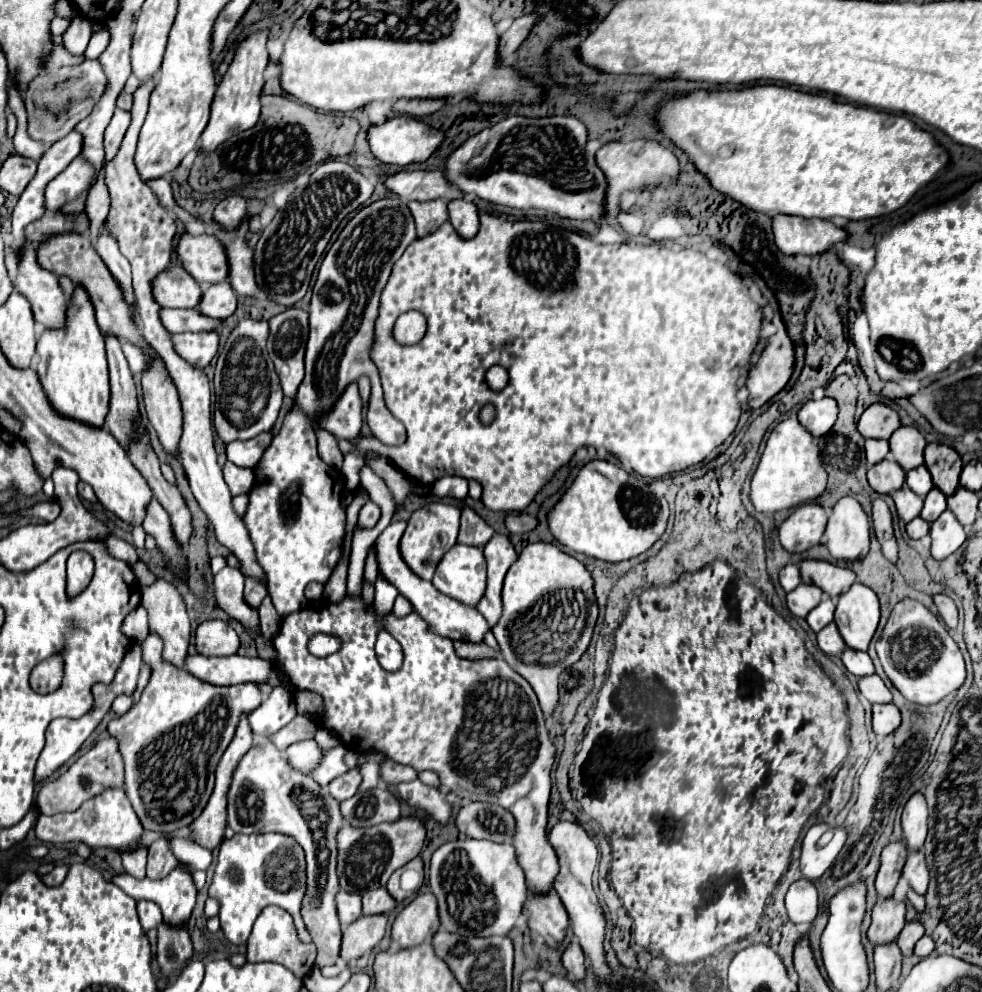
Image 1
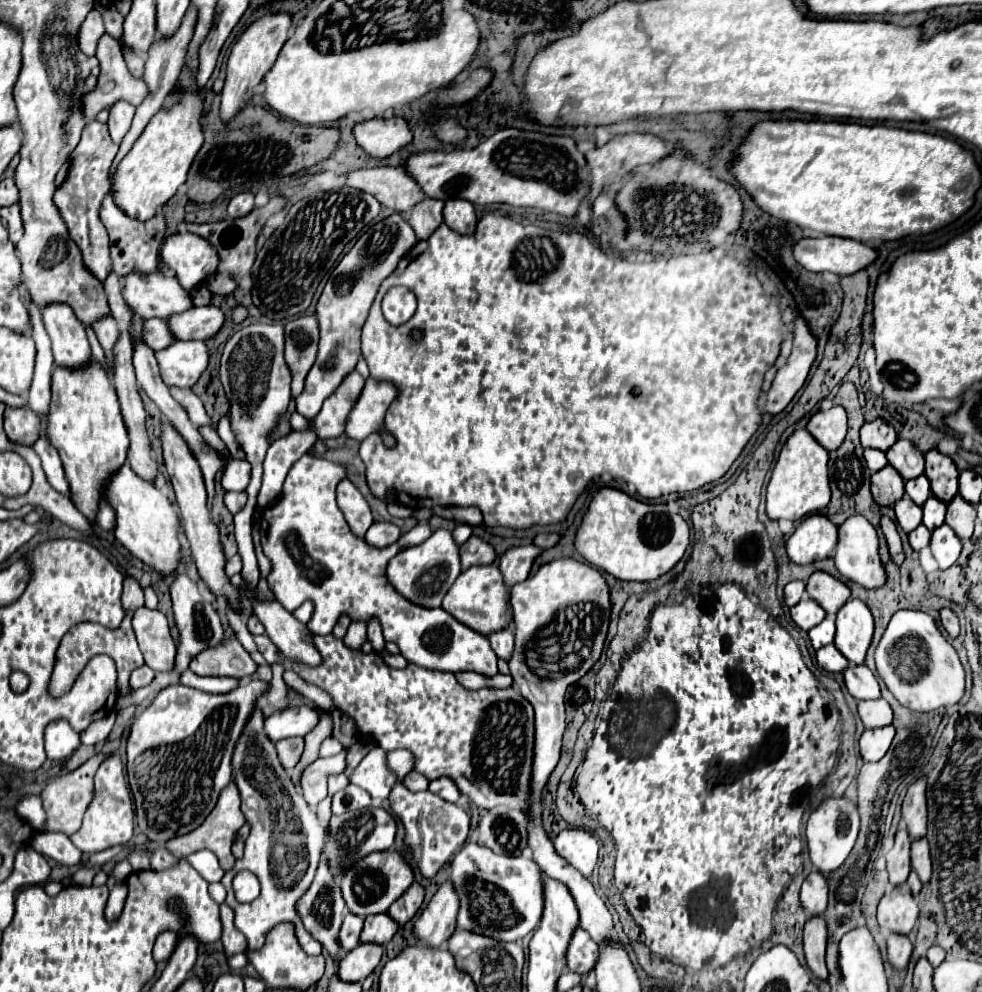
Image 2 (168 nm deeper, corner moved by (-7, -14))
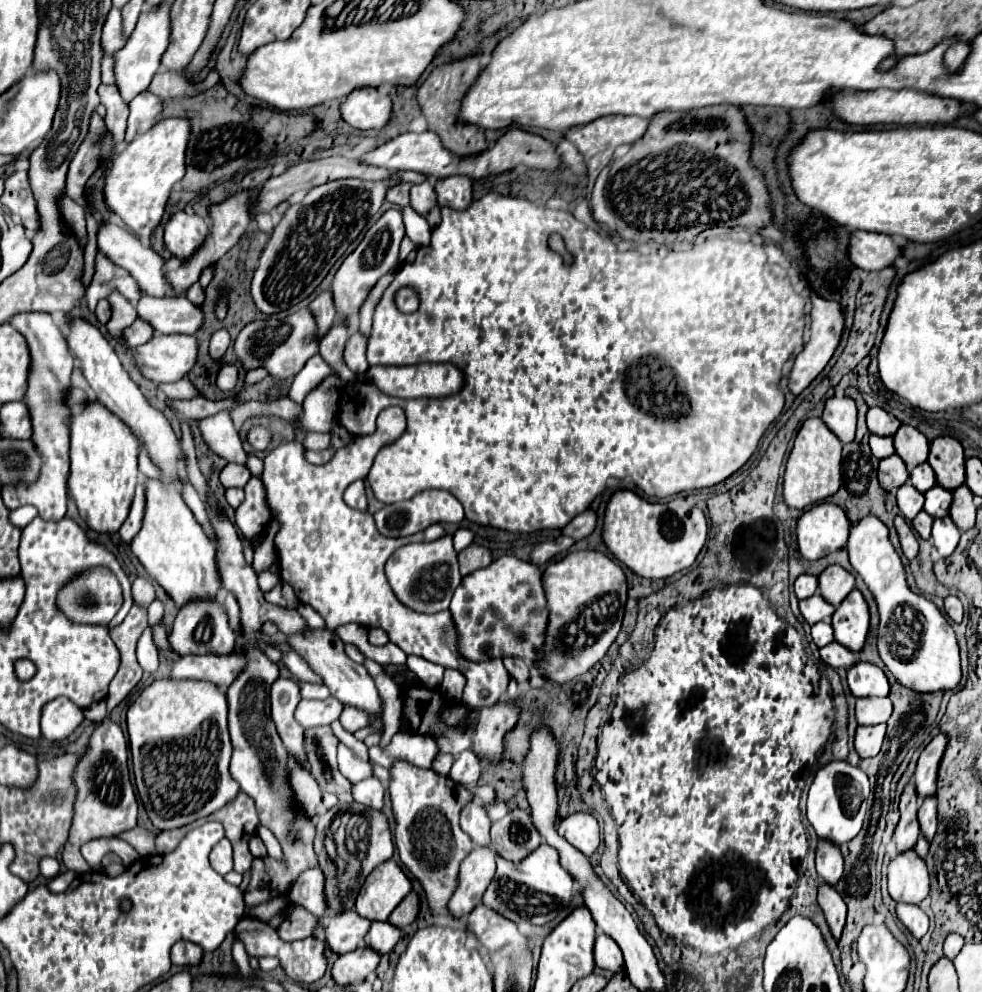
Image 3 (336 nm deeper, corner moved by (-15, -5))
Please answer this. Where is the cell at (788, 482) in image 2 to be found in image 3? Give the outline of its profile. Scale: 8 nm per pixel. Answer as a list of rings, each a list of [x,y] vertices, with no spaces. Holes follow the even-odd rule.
[[[811,417],[801,425],[793,451],[787,459],[783,481],[783,497],[789,507],[805,509],[837,493],[841,485],[841,449],[843,447],[837,435],[831,433],[831,429],[819,417]]]

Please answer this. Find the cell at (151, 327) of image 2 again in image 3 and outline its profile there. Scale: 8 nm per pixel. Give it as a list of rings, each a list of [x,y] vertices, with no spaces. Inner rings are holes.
[[[137,319],[131,327],[125,329],[125,333],[123,333],[123,341],[125,341],[125,345],[127,345],[129,349],[135,349],[135,347],[147,343],[147,341],[151,339],[151,335],[153,335],[151,325],[147,325],[145,321]]]

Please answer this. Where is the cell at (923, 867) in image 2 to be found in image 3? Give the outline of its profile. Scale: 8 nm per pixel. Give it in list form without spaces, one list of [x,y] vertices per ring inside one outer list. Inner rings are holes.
[[[925,797],[919,807],[921,833],[931,841],[937,829],[937,797]]]

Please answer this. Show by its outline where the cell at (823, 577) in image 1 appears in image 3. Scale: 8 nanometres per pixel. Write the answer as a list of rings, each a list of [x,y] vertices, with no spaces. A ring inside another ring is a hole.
[[[831,565],[819,575],[819,591],[827,603],[839,607],[855,587],[855,577],[841,565]]]

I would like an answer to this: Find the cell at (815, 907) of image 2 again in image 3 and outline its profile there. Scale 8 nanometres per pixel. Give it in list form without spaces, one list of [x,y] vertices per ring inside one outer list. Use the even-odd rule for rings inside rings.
[[[821,839],[817,841],[817,873],[829,885],[835,885],[839,881],[839,877],[843,875],[843,855],[839,845],[831,845],[831,841],[821,841]]]

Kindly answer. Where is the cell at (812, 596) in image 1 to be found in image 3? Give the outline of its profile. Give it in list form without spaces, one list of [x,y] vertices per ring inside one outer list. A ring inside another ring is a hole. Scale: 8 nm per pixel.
[[[815,593],[809,599],[799,601],[799,609],[801,609],[801,615],[805,617],[805,621],[809,625],[815,625],[819,621],[829,621],[831,615],[833,615],[833,611],[835,611],[833,605],[829,605],[819,593]]]

